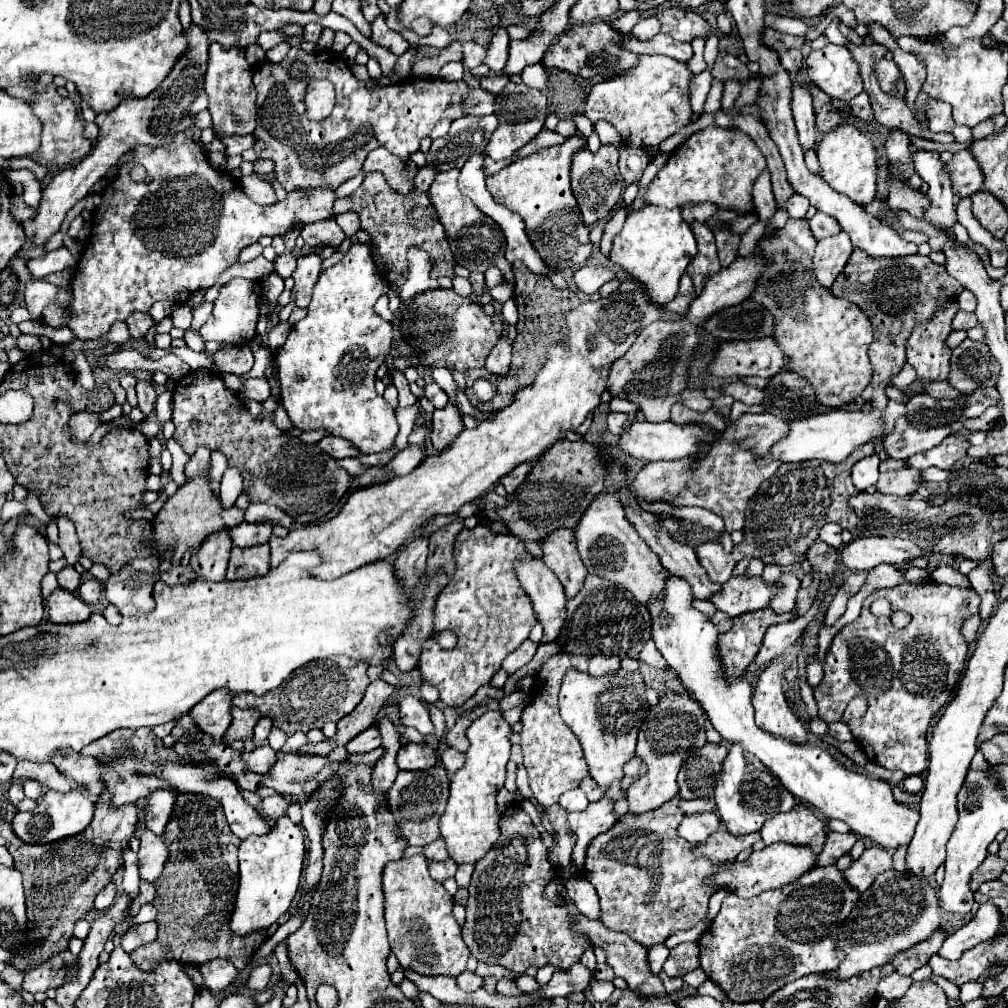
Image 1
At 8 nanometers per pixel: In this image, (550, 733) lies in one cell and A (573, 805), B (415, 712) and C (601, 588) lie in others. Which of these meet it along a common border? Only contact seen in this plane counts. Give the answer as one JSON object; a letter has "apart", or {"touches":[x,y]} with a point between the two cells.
{"A":{"touches":[565,792]},"B":"apart","C":{"touches":[591,655]}}

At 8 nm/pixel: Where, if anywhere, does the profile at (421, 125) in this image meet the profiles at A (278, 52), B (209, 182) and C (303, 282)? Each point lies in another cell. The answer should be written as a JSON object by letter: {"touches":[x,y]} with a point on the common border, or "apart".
{"A":{"touches":[281,60]},"B":{"touches":[313,186]},"C":"apart"}

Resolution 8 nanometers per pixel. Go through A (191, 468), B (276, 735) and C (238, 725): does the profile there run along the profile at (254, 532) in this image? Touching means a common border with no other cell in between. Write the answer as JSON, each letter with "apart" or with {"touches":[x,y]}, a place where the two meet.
{"A":"apart","B":"apart","C":"apart"}

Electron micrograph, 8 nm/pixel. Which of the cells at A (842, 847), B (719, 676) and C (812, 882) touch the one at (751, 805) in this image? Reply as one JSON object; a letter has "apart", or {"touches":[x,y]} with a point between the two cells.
{"A":"apart","B":{"touches":[767,769]},"C":"apart"}

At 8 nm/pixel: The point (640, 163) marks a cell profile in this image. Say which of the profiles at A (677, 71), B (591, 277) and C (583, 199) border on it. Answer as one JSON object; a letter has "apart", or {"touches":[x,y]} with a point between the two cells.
{"A":{"touches":[635,146]},"B":"apart","C":{"touches":[618,167]}}

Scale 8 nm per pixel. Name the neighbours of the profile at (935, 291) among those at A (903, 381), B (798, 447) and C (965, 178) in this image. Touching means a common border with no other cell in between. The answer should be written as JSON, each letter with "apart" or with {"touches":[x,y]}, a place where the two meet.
{"A":{"touches":[896,374]},"B":{"touches":[882,407]},"C":"apart"}

